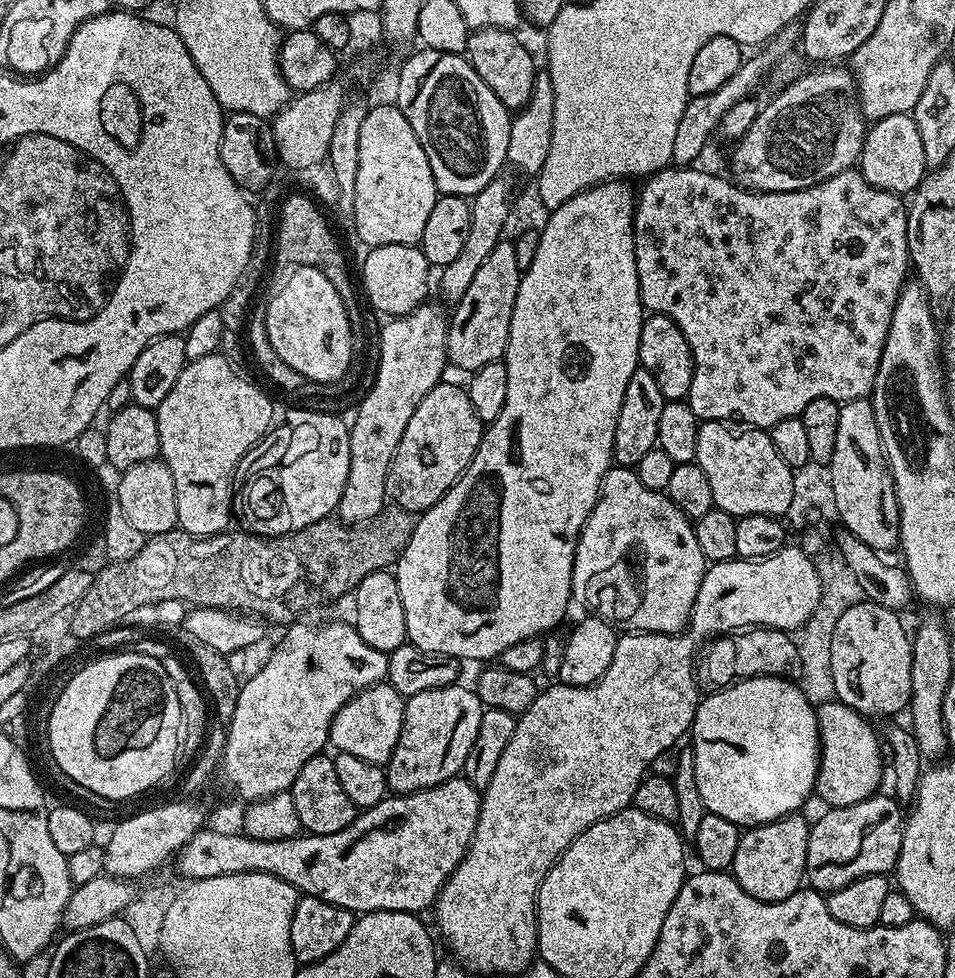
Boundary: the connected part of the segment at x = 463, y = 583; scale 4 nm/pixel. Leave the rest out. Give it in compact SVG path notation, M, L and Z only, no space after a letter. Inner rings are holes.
M623 179L605 180L603 184L595 184L585 192L574 194L574 198L549 211L545 228L539 231L538 251L534 254L534 262L523 269L518 298L514 298L514 314L510 314L510 338L503 359L506 366L506 406L502 406L502 414L498 414L498 418L485 427L484 436L470 466L466 466L462 475L449 486L442 499L419 513L414 534L410 534L410 542L394 566L398 594L402 594L402 610L406 614L407 643L422 650L455 656L461 662L492 662L499 658L506 646L514 646L514 642L522 642L531 636L540 636L550 631L563 618L568 603L573 603L572 567L576 543L600 496L604 476L613 467L614 430L618 426L622 394L626 394L626 382L630 382L630 374L634 374L640 363L638 342L646 309L640 303L638 266L634 258L632 215L636 212L637 197L634 188L632 192L628 184L631 183Z

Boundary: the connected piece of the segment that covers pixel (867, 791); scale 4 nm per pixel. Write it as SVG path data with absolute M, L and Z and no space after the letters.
M837 699L817 707L816 717L820 731L820 765L815 795L821 796L828 808L854 806L877 795L881 791L880 779L886 776L886 756L877 729L875 732L863 714Z

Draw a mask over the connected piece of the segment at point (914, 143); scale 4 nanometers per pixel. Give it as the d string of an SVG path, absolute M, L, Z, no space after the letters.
M890 114L886 118L875 121L865 131L864 145L860 151L858 170L870 186L878 190L911 194L924 181L929 171L926 154L922 151L922 137L918 134L918 126L911 114Z

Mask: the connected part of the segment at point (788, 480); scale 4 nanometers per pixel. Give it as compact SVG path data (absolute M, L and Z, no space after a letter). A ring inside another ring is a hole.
M706 420L698 430L694 462L710 481L715 507L737 518L750 514L787 517L794 495L793 468L782 462L765 429L740 426L735 432L732 428L723 420Z

